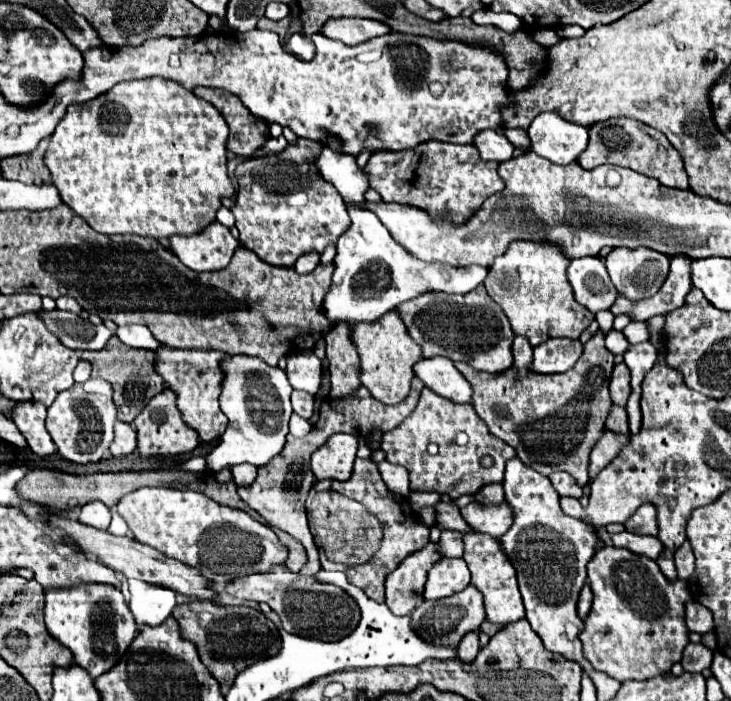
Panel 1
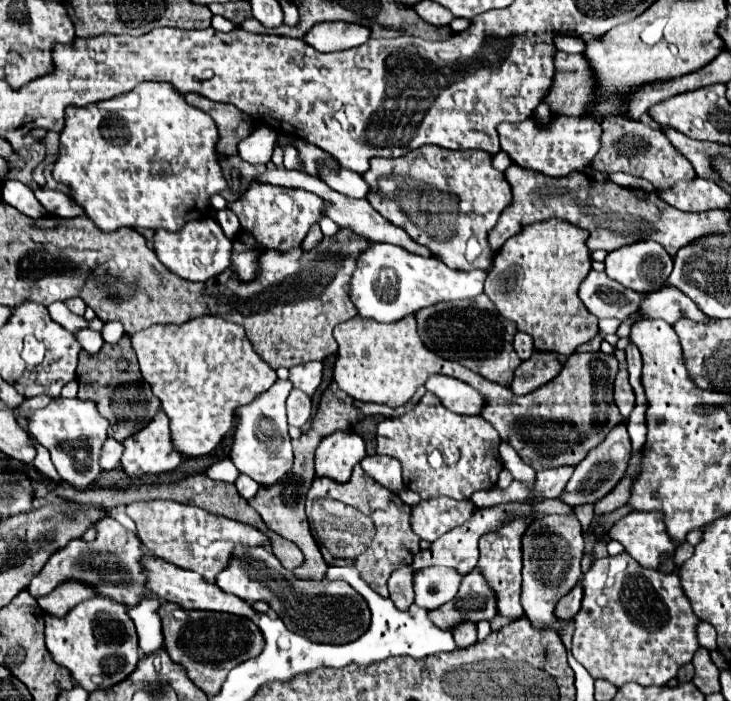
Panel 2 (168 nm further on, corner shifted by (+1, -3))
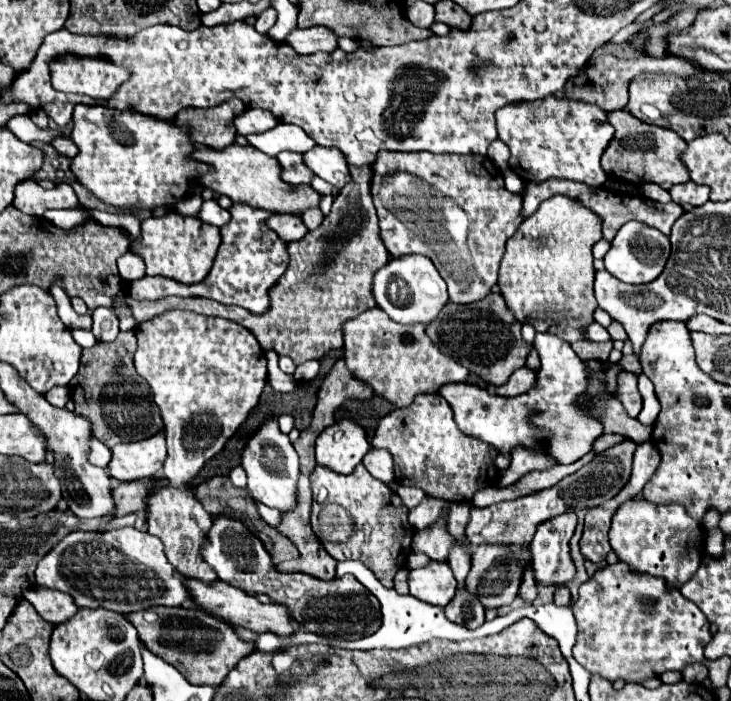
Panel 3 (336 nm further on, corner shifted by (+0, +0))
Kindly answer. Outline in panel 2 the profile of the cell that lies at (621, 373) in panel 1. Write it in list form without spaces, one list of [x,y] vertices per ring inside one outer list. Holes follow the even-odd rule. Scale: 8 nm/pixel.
[[[619,368],[617,378],[615,378],[615,404],[621,410],[621,416],[627,418],[635,406],[635,394],[633,388],[627,380],[627,370]]]

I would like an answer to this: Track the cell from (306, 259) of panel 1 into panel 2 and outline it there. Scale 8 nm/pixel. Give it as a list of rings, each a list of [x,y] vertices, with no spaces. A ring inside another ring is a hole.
[[[315,224],[315,226],[309,230],[309,234],[305,236],[305,242],[301,244],[301,248],[303,248],[303,250],[313,250],[313,248],[321,242],[321,238],[323,238],[323,232],[321,232],[319,224]]]

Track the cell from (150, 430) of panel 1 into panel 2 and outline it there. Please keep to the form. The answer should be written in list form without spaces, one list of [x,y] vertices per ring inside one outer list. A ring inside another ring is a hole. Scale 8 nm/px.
[[[159,410],[143,430],[129,436],[123,446],[121,468],[131,478],[173,470],[183,460],[183,456],[173,448],[169,418],[163,410]]]

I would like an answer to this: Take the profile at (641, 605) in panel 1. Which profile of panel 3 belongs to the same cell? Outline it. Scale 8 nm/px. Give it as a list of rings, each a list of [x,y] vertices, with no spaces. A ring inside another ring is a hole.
[[[626,563],[606,565],[590,581],[580,585],[580,597],[572,605],[572,611],[578,621],[574,659],[590,673],[598,673],[610,681],[624,679],[640,683],[648,677],[660,677],[666,671],[682,671],[690,663],[704,661],[704,647],[712,639],[706,617],[692,601],[684,599],[680,591],[668,591],[666,581],[660,577],[632,573]]]

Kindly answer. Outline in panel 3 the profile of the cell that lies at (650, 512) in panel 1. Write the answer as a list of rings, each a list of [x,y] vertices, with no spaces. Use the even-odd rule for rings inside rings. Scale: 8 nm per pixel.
[[[646,499],[626,501],[614,513],[608,537],[618,561],[642,575],[666,579],[666,587],[670,589],[680,589],[702,563],[702,523],[690,519],[686,509],[678,503],[656,505]]]

